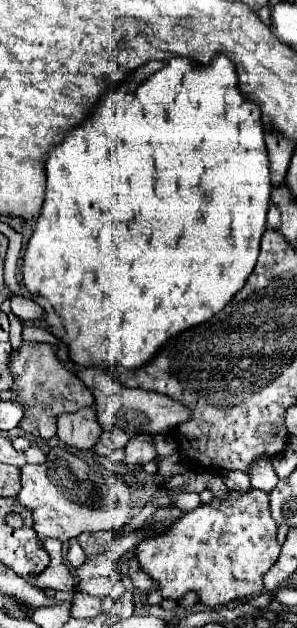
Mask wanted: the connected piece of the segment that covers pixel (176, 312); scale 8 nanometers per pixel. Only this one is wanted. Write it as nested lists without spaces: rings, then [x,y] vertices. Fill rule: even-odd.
[[[222,54],[214,56],[208,66],[192,64],[188,58],[150,62],[134,70],[124,82],[110,86],[94,108],[92,116],[88,116],[86,124],[70,130],[64,140],[48,152],[46,176],[46,198],[24,254],[22,284],[30,292],[32,300],[44,310],[44,316],[40,320],[68,348],[70,360],[74,360],[78,366],[98,368],[104,364],[104,368],[140,368],[140,364],[148,364],[148,360],[152,360],[152,356],[160,352],[160,346],[164,346],[168,338],[204,324],[216,312],[220,312],[228,304],[228,300],[232,300],[232,296],[240,292],[254,270],[260,252],[260,238],[266,232],[266,212],[272,192],[268,152],[264,144],[260,108],[244,100],[238,90],[234,64]]]

